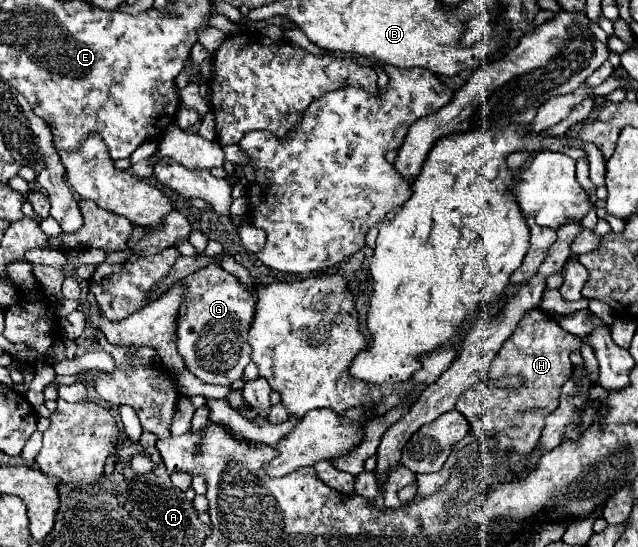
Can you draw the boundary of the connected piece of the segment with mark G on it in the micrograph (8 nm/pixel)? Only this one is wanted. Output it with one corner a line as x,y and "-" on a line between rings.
210,264
174,286
184,288
180,314
176,318
176,348
184,358
186,368
206,384
230,386
238,380
252,360
248,332
254,322
256,300
242,282
220,266

